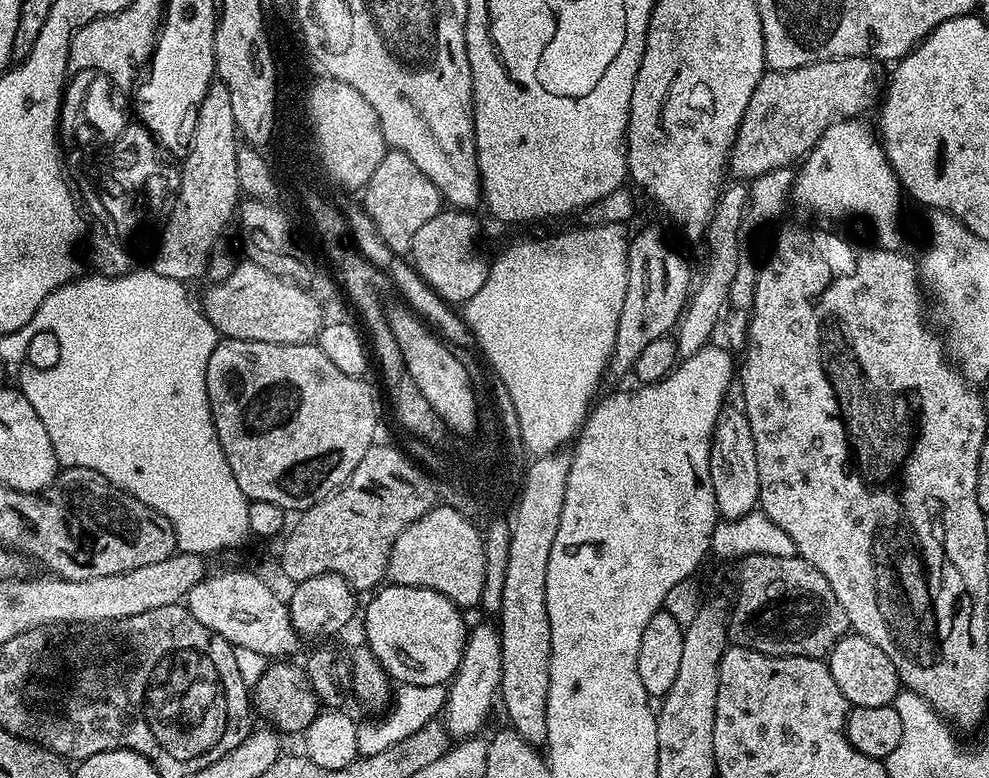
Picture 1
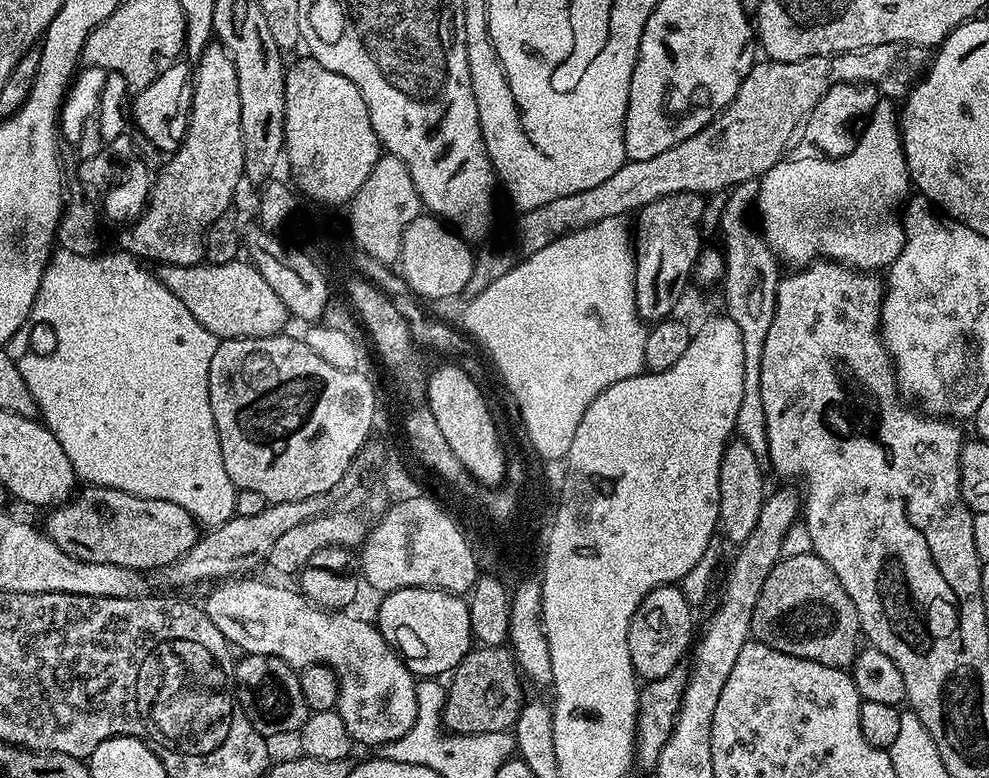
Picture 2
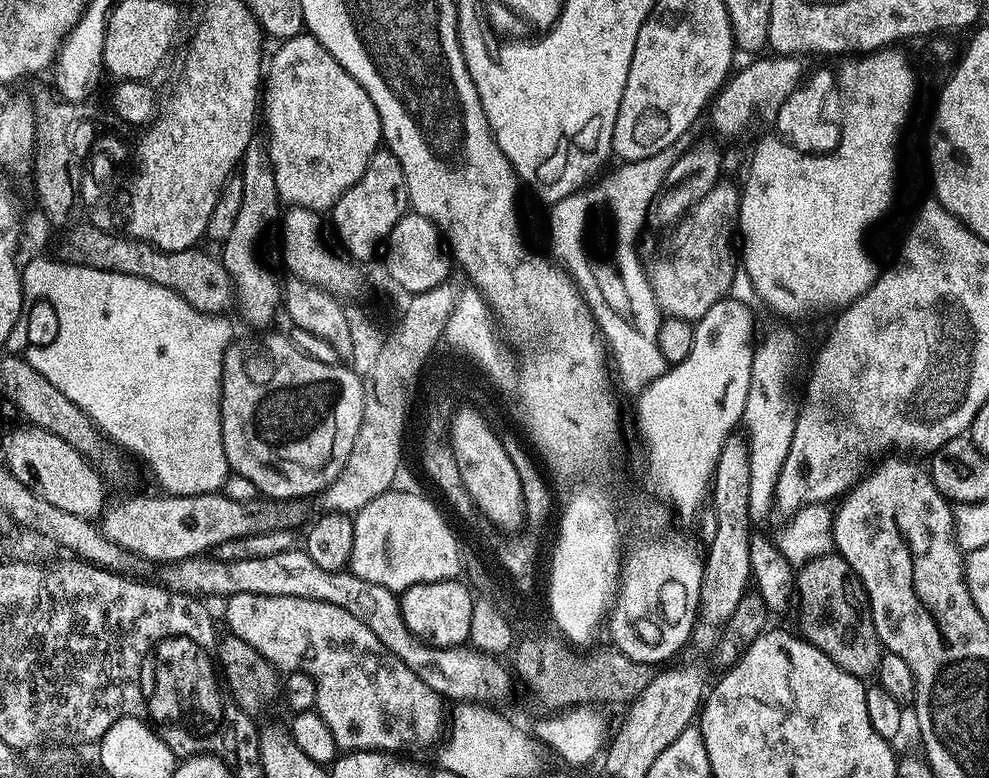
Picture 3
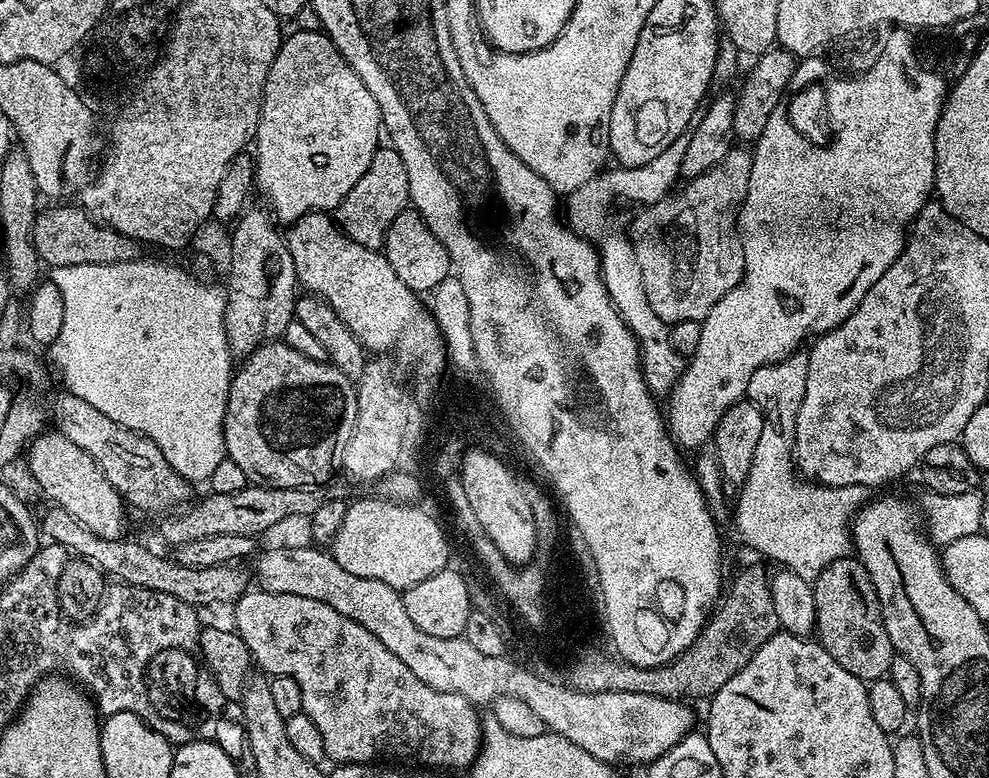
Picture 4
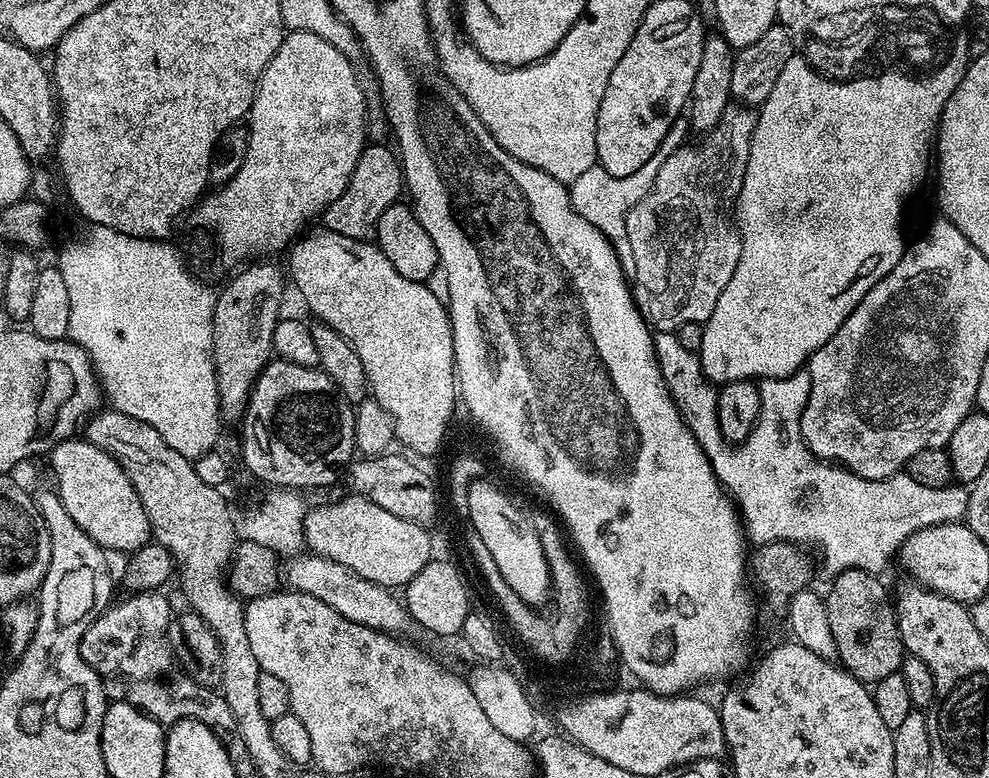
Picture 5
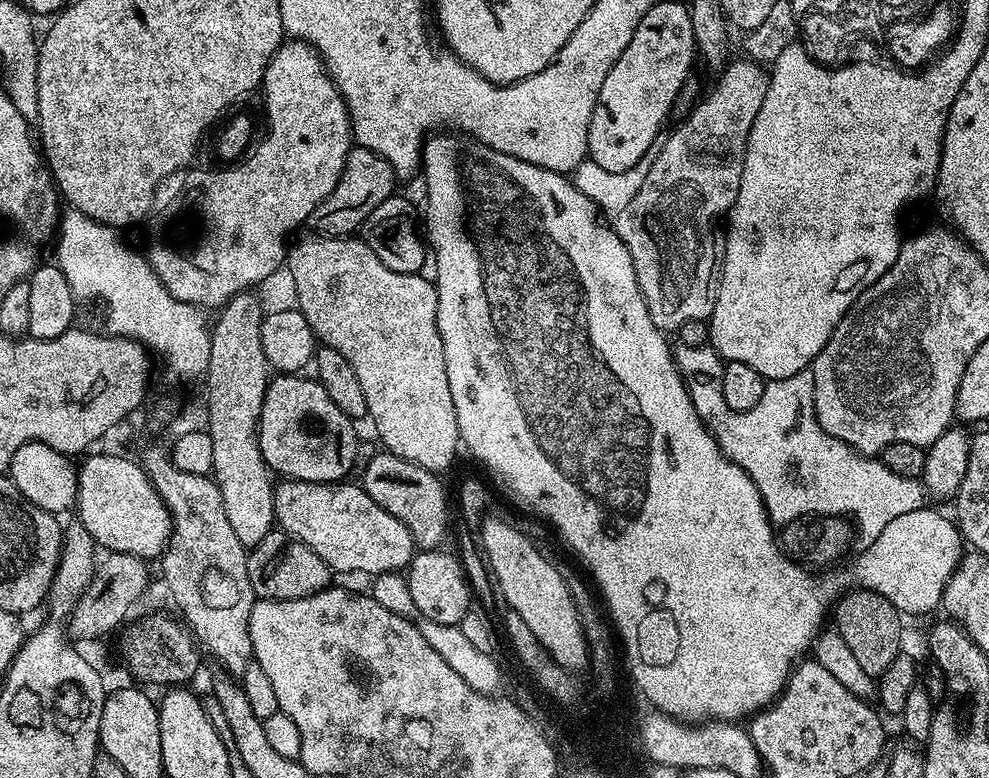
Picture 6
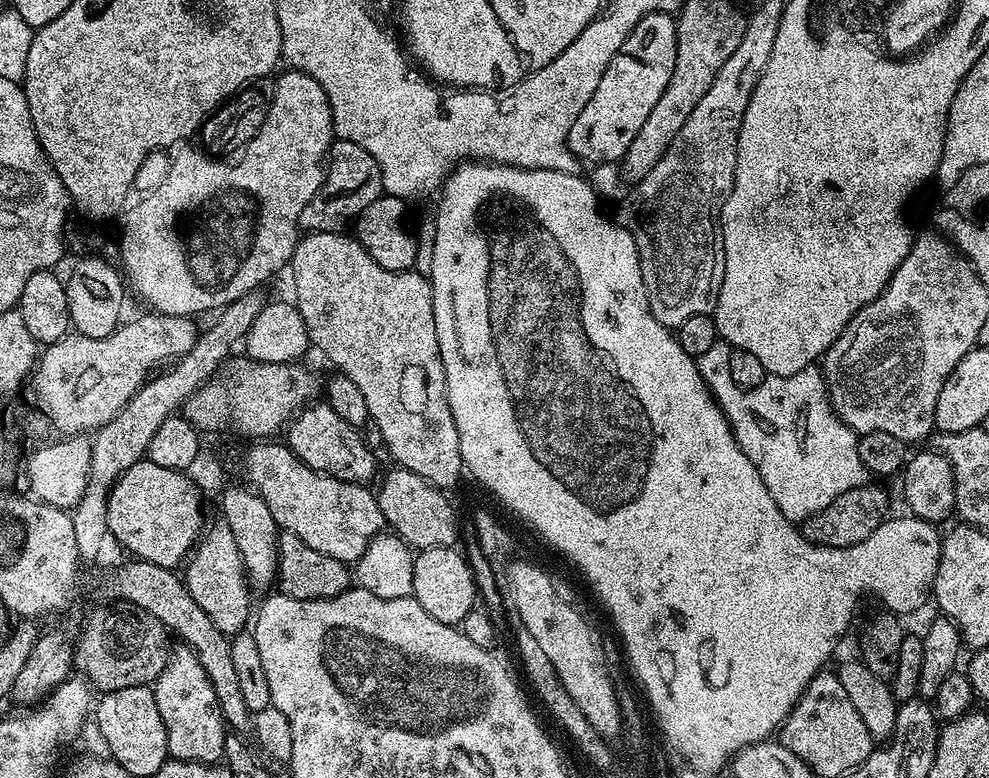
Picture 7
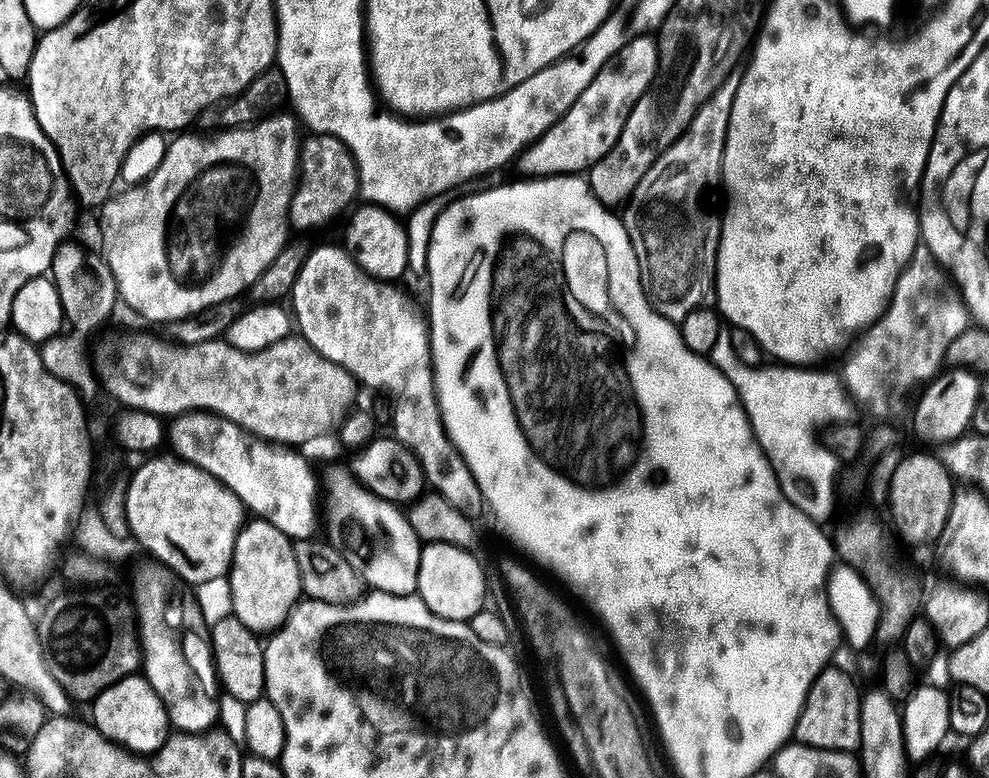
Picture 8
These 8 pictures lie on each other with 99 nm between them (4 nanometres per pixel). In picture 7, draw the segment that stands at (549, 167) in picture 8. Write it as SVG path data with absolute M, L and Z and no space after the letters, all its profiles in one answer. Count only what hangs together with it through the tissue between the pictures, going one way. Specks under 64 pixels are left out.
M667 12L646 14L646 18L630 30L630 38L622 42L622 52L606 66L606 74L602 74L594 98L586 102L582 114L578 114L574 126L570 126L567 148L581 161L623 161L626 150L630 150L630 142L638 138L646 118L650 118L650 110L654 110L658 98L662 98L662 90L666 90L670 74L674 74L675 61L675 19Z

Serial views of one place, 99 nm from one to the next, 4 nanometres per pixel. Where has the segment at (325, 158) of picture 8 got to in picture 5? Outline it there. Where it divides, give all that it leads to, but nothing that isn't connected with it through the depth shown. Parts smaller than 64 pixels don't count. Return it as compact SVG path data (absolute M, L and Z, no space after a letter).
M372 143L365 147L358 158L358 166L354 166L354 174L350 174L346 190L342 190L342 194L338 194L338 198L334 198L334 202L322 213L323 227L327 231L355 240L371 237L376 231L378 218L382 218L382 214L386 214L386 210L401 199L404 173L399 155L389 148Z

